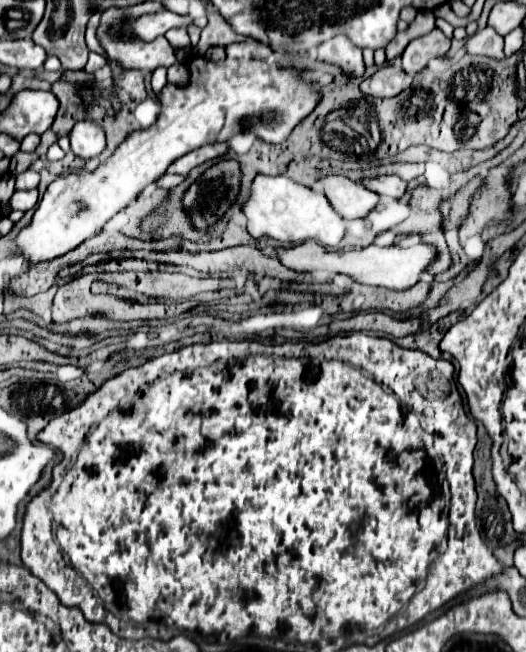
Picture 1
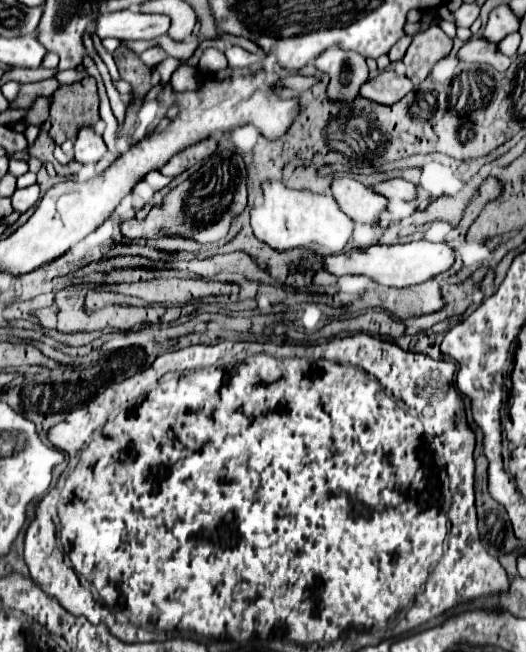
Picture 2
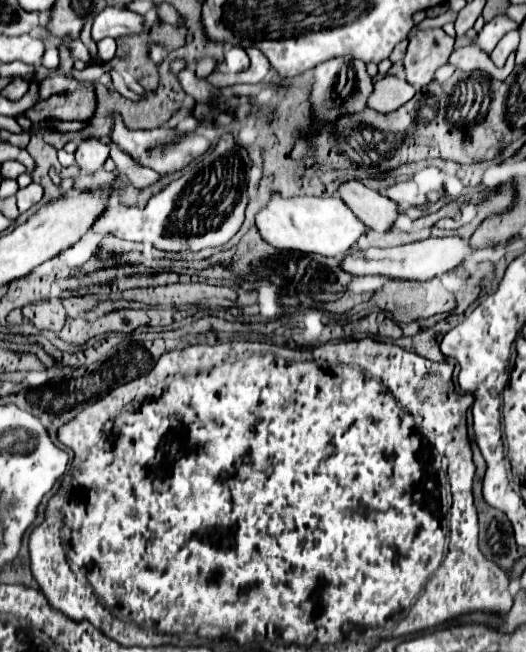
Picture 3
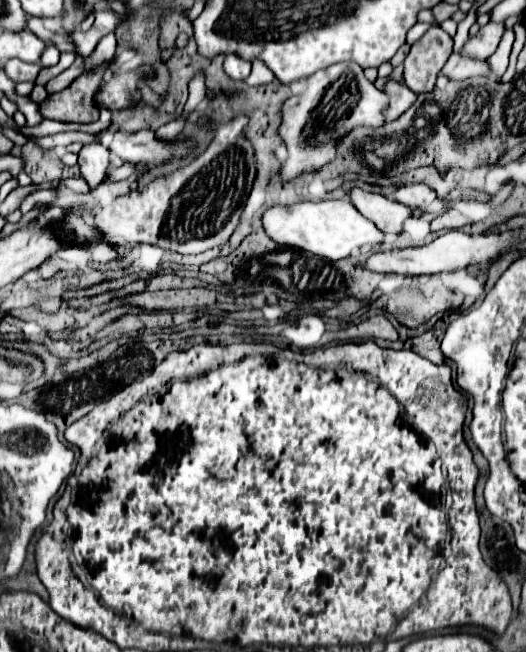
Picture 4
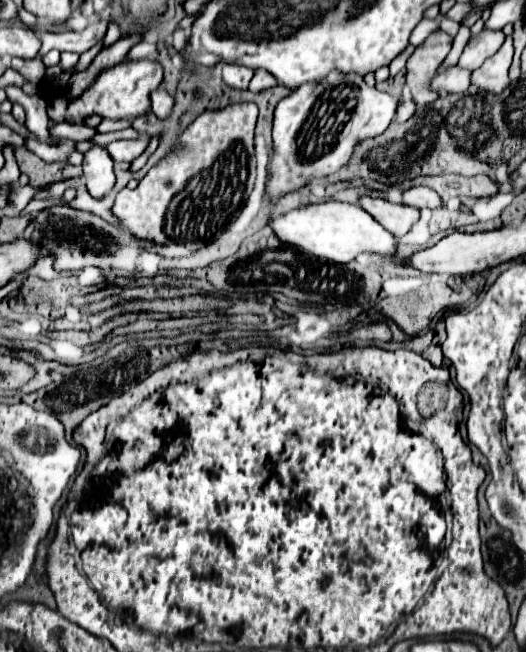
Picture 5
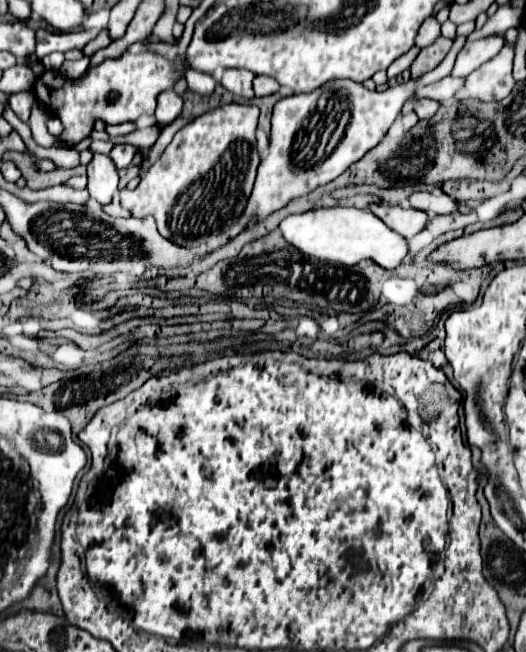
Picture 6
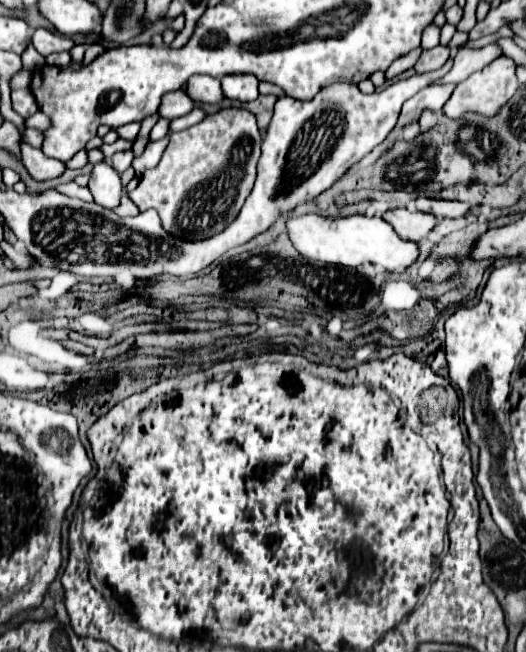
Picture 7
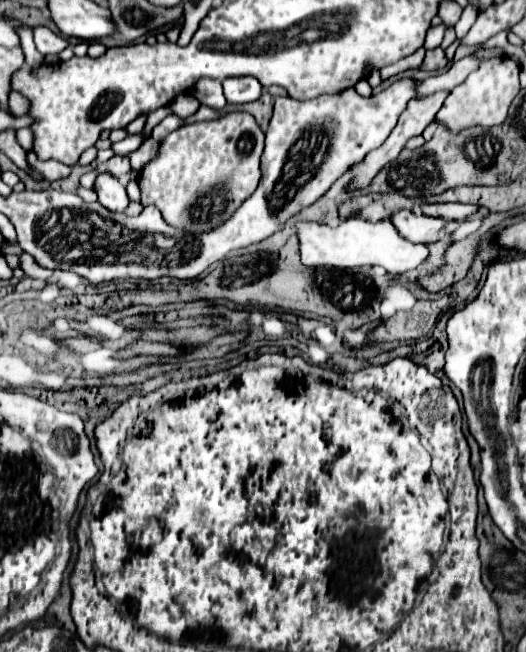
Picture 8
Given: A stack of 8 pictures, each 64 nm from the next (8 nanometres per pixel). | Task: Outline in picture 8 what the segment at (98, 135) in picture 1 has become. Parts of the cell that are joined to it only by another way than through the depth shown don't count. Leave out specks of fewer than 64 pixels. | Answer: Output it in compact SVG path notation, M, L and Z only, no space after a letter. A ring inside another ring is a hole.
M100 172L94 182L94 192L98 194L98 202L112 210L112 212L122 212L128 206L128 194L126 188L118 182L116 176L108 172Z

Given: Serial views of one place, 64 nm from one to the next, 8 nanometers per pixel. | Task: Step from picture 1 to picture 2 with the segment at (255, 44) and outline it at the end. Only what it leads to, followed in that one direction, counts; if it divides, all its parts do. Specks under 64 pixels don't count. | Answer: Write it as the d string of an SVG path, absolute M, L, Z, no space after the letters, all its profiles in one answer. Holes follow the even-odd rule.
M230 46L224 54L228 58L228 66L230 68L246 68L246 66L250 66L254 62L262 62L266 58L264 52L256 52L254 54L254 52L248 52L248 50L240 48L240 46Z

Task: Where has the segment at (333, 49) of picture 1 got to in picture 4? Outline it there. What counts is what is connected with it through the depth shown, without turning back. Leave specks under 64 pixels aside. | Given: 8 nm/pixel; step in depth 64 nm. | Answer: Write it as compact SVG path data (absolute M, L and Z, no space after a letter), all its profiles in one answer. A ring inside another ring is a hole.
M338 62L308 78L304 94L292 96L282 108L280 136L286 144L288 156L282 162L282 176L286 180L302 172L318 170L336 158L336 140L354 126L380 126L384 124L382 108L388 104L384 92L366 80L364 70L356 62ZM338 72L338 74L336 74ZM348 106L354 106L348 110Z

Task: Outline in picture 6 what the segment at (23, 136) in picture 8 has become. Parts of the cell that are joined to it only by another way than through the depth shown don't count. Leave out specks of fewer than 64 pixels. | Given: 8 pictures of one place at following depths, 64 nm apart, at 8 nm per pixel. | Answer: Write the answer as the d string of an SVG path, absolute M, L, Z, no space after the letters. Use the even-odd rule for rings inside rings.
M34 100L32 112L30 112L30 120L28 120L28 126L30 126L30 130L32 130L34 140L36 140L40 146L46 146L46 148L54 148L54 146L56 146L56 148L64 148L64 146L68 146L68 144L58 142L58 138L48 132L48 128L46 128L48 118L50 118L48 108L46 108L42 102Z

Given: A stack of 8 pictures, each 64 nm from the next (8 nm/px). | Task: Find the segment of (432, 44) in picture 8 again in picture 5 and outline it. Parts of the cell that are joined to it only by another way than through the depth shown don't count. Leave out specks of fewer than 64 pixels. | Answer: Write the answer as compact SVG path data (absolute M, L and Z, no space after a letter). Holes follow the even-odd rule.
M422 20L414 30L412 30L412 34L410 34L410 44L422 44L422 40L424 38L428 38L428 34L432 34L432 30L436 30L438 26L436 24L432 24L432 20Z

